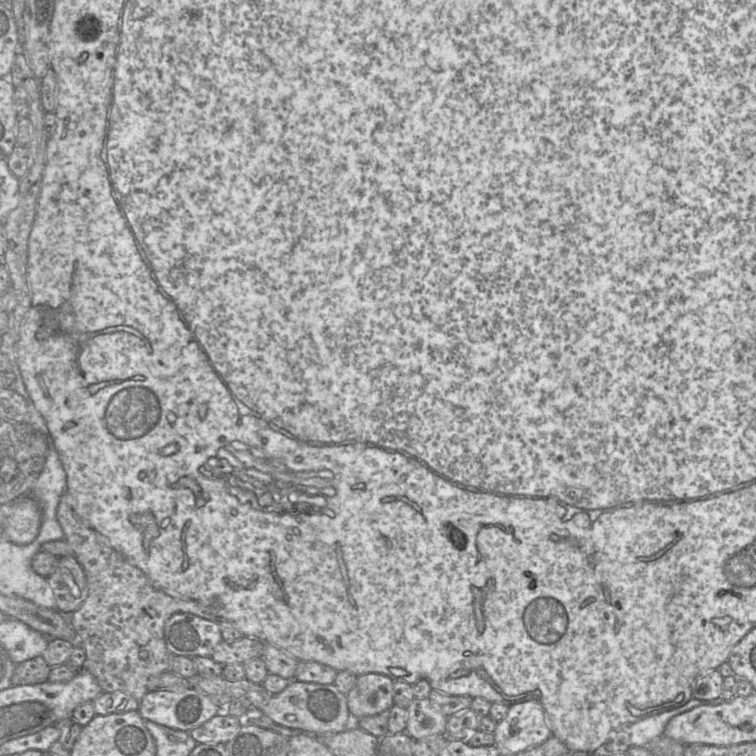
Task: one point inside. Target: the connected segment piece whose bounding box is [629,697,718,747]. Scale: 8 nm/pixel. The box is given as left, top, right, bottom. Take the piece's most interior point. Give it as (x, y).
(642, 732)

